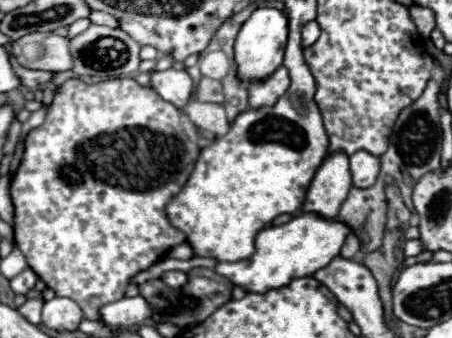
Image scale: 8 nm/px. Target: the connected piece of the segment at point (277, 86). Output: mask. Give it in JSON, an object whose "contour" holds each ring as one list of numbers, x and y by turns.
{"contour":[[278,67,264,81,250,83,250,87,248,87,250,107,252,109,260,109,260,107,276,105,276,101,286,93,288,85,290,85,290,79,288,79,288,69,286,67]]}

